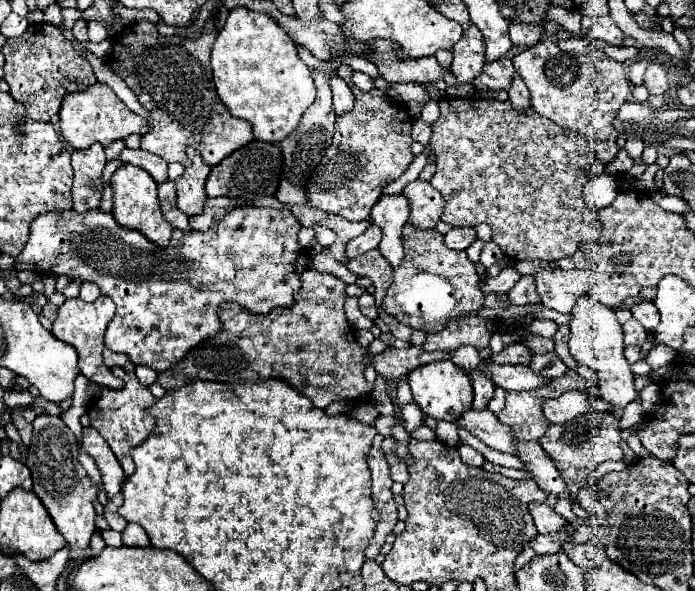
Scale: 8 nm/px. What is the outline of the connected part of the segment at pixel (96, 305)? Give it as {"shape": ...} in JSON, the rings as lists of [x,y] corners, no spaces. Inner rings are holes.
{"shape":[[[100,296],[96,302],[84,302],[82,298],[66,298],[66,302],[58,308],[58,318],[52,324],[52,334],[58,340],[68,342],[76,348],[78,368],[88,380],[92,380],[100,386],[106,386],[106,388],[122,388],[124,382],[120,378],[116,378],[102,360],[104,332],[106,332],[106,324],[112,320],[112,316],[114,316],[114,302],[108,300],[106,296]]]}

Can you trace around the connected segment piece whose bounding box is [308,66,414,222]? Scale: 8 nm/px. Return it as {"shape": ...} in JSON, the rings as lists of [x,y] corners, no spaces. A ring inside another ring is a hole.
{"shape":[[[340,66],[336,74],[350,84],[356,104],[354,110],[336,118],[336,132],[328,154],[308,180],[308,204],[328,214],[338,214],[350,222],[370,220],[370,210],[382,196],[384,188],[400,178],[414,154],[410,150],[410,114],[396,102],[384,100],[378,88],[362,92],[352,82],[352,68]]]}

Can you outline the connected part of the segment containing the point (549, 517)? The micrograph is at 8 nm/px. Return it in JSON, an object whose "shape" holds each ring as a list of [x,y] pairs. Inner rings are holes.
{"shape":[[[532,502],[528,506],[530,506],[530,514],[532,514],[534,524],[540,534],[550,534],[550,532],[556,532],[562,526],[566,526],[566,520],[562,516],[558,516],[554,512],[554,508],[546,506],[544,502]]]}

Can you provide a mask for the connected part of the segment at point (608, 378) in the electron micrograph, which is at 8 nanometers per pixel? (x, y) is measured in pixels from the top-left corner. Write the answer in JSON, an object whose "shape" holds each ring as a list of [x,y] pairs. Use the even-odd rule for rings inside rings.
{"shape":[[[584,294],[576,306],[572,308],[572,320],[570,320],[570,354],[576,362],[590,366],[598,374],[600,392],[602,398],[612,404],[624,408],[630,404],[638,392],[634,388],[634,374],[630,370],[630,364],[624,358],[624,344],[622,344],[622,326],[616,320],[616,314],[610,306],[600,304],[592,296]]]}

